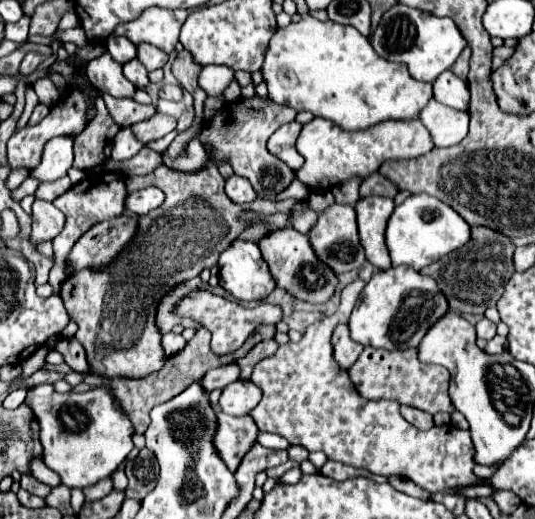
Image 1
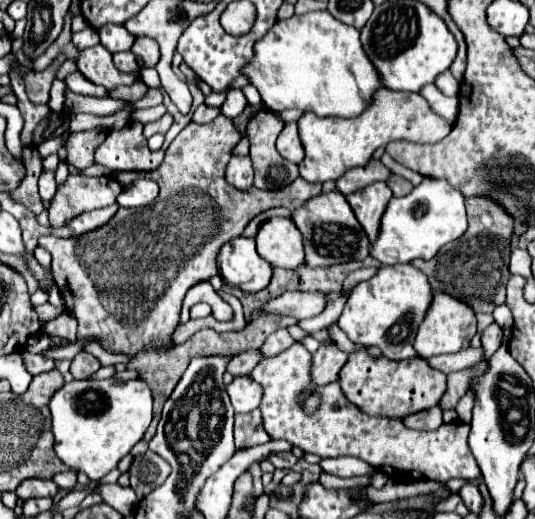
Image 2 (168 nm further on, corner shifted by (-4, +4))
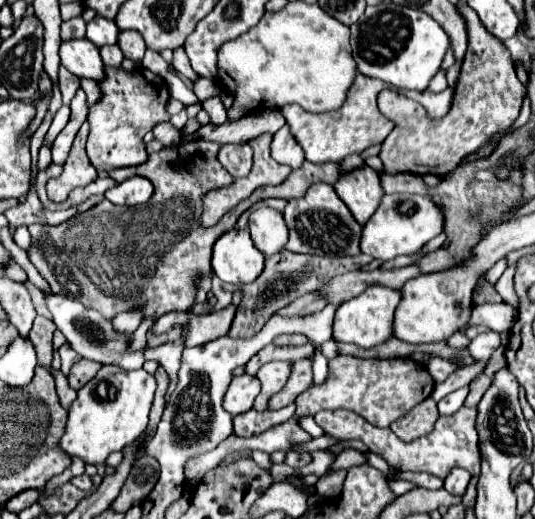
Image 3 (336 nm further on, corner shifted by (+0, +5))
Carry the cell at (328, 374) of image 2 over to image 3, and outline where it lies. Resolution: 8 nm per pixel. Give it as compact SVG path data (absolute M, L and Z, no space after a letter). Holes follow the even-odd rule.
M313 358L311 360L297 360L293 362L293 370L289 376L289 382L285 388L269 400L269 410L279 410L283 406L289 406L295 402L295 398L305 392L305 388L311 388L313 384Z

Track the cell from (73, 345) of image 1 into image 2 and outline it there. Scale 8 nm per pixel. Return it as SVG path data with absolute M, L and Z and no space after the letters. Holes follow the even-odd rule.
M81 351L71 363L71 375L73 375L73 379L89 379L99 367L101 367L101 363L97 361L97 357L93 357L87 351Z

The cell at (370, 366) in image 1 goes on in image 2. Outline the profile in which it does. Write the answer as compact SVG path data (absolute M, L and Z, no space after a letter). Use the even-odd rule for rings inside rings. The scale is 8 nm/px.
M359 349L357 353L351 353L343 365L339 373L339 385L347 401L363 413L373 417L381 415L391 419L405 419L407 415L437 405L447 389L447 377L441 371L429 367L429 363L421 357L407 361L391 361L387 357L373 359L365 353L365 349Z

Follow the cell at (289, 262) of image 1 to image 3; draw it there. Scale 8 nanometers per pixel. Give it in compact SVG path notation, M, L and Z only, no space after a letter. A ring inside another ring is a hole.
M257 208L249 216L249 232L257 250L265 256L277 254L287 244L287 224L283 214L271 208Z

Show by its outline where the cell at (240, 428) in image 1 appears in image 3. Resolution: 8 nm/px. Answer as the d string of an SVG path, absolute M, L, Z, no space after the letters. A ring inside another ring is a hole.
M289 404L281 410L269 410L269 412L257 412L257 410L249 410L243 414L237 414L233 418L235 422L235 436L241 438L249 438L255 434L261 434L265 430L269 430L271 426L277 426L285 420L289 420L295 414L295 404Z

